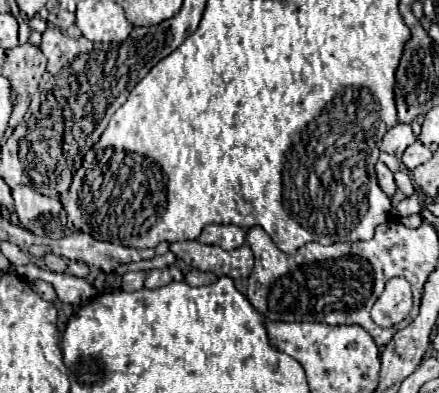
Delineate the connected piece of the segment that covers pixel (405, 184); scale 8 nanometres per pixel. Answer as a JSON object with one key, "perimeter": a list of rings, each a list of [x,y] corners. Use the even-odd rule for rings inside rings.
{"perimeter":[[[402,168],[400,172],[396,172],[396,186],[398,186],[398,190],[400,190],[402,194],[406,194],[406,196],[414,194],[412,180],[410,180],[410,176],[408,176],[408,172],[406,172],[404,168]]]}

